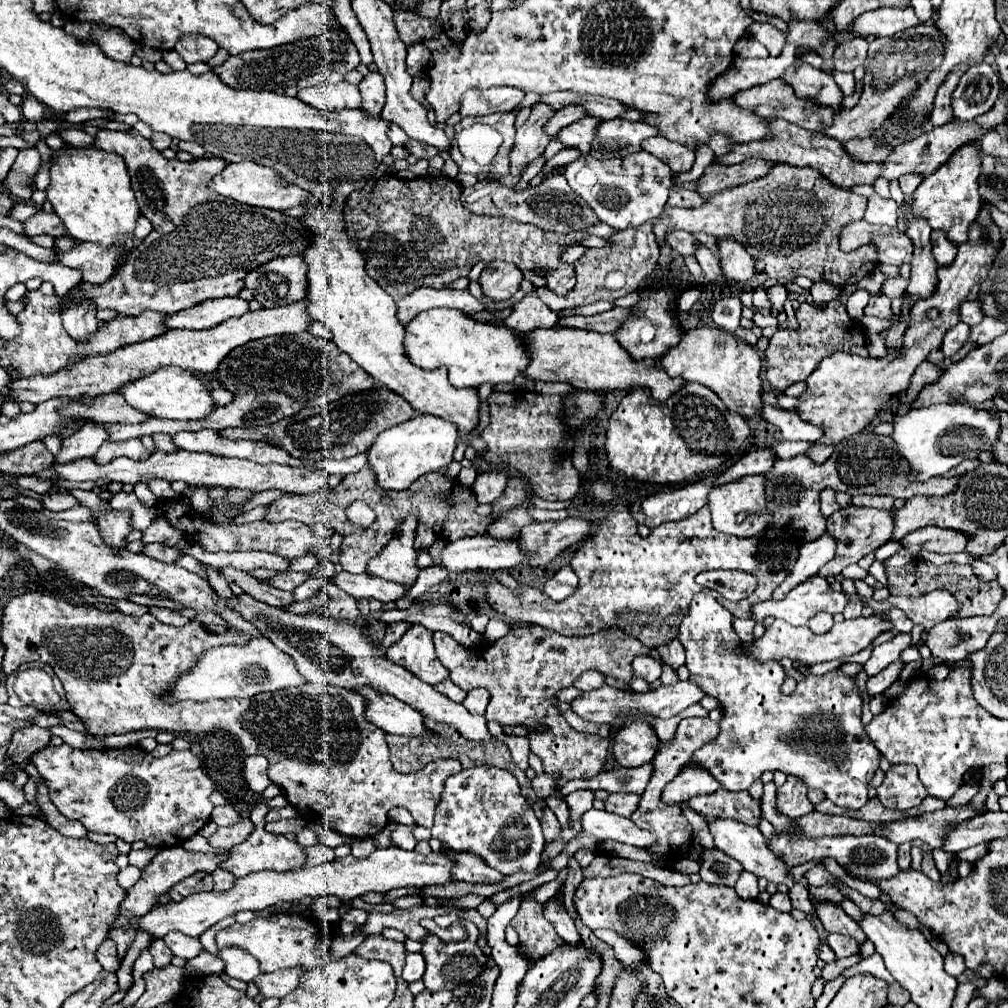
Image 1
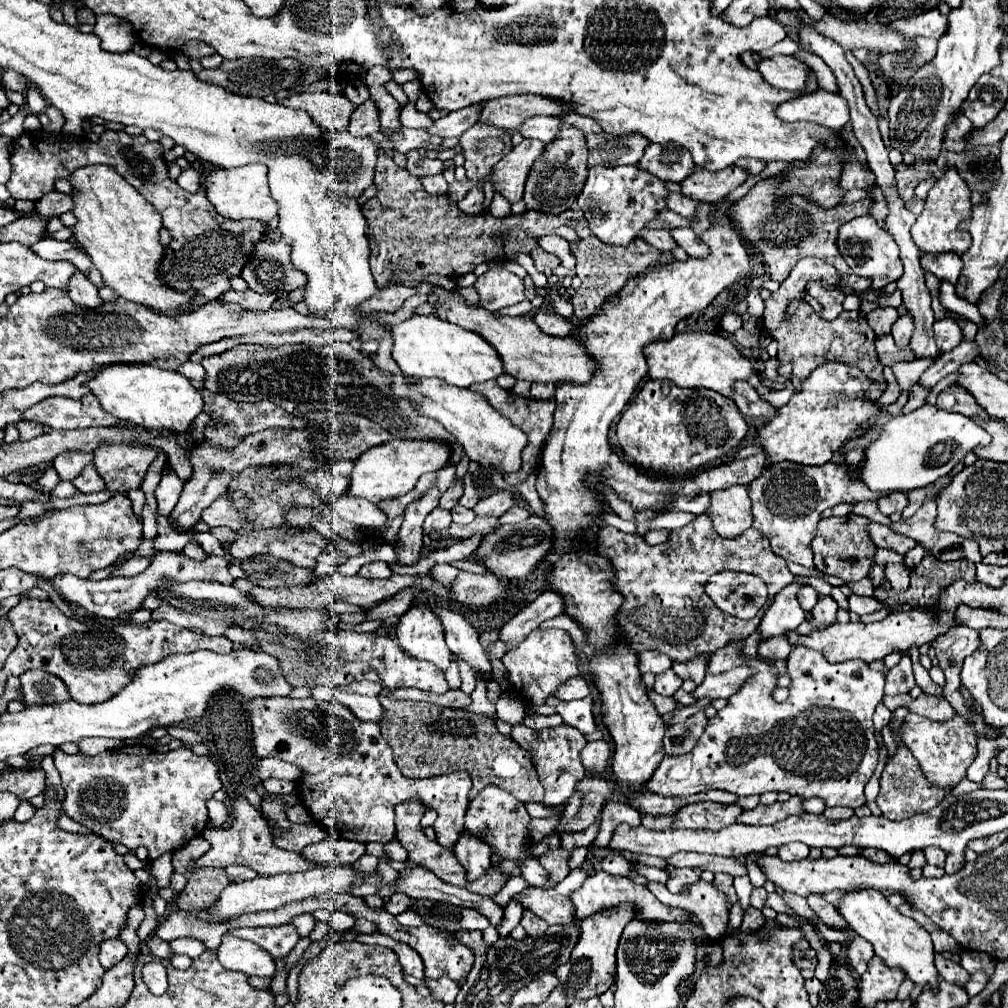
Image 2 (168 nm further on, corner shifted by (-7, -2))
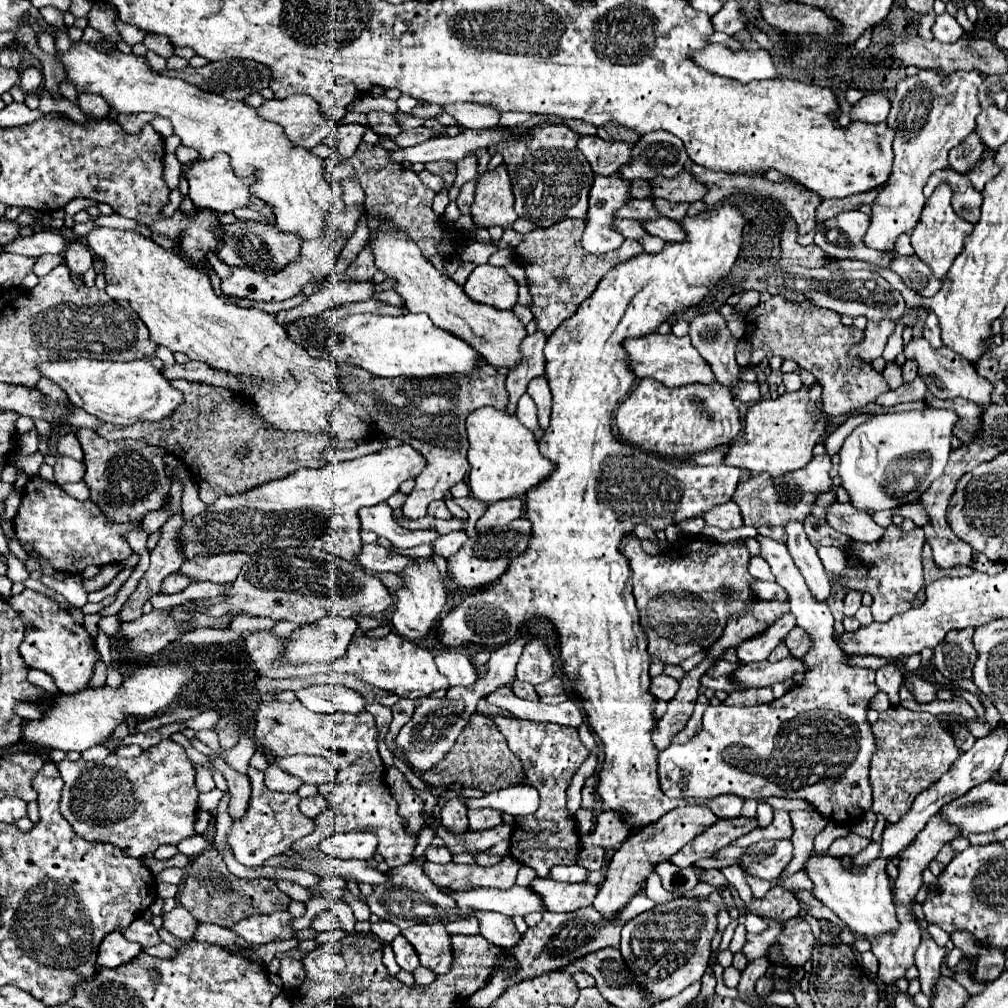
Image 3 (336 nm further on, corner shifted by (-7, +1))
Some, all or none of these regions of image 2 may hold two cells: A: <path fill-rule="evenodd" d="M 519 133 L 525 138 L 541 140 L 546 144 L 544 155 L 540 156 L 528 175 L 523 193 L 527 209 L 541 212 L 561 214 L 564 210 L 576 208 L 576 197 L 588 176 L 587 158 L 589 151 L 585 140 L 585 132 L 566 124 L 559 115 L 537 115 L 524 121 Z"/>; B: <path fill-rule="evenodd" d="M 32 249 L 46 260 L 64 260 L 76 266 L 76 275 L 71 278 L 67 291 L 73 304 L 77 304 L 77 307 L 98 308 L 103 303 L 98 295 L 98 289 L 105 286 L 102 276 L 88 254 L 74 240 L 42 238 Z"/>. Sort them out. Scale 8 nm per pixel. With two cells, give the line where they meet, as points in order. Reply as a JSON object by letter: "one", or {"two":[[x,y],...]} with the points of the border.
{"A":{"two":[[565,123],[558,130],[555,138],[546,145]]},"B":{"two":[[77,271],[80,271],[98,288]]}}

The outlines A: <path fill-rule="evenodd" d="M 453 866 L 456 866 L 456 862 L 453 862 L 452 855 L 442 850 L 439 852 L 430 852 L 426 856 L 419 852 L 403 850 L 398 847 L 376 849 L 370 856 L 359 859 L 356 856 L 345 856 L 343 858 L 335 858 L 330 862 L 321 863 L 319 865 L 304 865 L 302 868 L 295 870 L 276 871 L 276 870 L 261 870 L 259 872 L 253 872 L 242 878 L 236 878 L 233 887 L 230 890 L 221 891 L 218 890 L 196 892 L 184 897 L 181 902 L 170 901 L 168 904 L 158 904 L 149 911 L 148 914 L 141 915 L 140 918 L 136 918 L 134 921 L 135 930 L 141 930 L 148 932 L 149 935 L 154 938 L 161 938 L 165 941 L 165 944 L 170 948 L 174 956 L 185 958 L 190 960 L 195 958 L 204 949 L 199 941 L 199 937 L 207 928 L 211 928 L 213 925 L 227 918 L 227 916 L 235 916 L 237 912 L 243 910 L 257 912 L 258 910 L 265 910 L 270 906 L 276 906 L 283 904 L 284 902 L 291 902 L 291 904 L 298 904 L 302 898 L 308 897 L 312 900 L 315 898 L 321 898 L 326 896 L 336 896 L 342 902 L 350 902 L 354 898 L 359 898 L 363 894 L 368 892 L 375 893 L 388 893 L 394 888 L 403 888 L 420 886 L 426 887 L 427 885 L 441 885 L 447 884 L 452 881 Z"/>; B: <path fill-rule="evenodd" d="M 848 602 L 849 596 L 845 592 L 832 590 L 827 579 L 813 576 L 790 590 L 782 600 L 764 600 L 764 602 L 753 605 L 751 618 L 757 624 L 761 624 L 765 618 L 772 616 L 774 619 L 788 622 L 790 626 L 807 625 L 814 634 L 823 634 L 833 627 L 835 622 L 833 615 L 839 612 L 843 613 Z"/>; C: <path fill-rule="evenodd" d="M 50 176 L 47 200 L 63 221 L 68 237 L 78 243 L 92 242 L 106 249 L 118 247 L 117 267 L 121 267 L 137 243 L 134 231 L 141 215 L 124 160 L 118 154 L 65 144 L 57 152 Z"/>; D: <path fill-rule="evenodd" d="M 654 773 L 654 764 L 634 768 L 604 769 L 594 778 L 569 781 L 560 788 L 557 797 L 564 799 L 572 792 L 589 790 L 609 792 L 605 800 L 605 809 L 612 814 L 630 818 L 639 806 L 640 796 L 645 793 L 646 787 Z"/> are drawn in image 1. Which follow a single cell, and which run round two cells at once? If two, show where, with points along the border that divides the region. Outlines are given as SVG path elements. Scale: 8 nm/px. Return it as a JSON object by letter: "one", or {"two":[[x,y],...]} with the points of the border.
{"A":{"two":[[198,937],[172,930],[163,938]]},"B":{"two":[[832,615],[827,612],[817,612],[806,622],[807,624]]},"C":"one","D":{"two":[[609,794],[626,792],[635,793],[639,797]]}}

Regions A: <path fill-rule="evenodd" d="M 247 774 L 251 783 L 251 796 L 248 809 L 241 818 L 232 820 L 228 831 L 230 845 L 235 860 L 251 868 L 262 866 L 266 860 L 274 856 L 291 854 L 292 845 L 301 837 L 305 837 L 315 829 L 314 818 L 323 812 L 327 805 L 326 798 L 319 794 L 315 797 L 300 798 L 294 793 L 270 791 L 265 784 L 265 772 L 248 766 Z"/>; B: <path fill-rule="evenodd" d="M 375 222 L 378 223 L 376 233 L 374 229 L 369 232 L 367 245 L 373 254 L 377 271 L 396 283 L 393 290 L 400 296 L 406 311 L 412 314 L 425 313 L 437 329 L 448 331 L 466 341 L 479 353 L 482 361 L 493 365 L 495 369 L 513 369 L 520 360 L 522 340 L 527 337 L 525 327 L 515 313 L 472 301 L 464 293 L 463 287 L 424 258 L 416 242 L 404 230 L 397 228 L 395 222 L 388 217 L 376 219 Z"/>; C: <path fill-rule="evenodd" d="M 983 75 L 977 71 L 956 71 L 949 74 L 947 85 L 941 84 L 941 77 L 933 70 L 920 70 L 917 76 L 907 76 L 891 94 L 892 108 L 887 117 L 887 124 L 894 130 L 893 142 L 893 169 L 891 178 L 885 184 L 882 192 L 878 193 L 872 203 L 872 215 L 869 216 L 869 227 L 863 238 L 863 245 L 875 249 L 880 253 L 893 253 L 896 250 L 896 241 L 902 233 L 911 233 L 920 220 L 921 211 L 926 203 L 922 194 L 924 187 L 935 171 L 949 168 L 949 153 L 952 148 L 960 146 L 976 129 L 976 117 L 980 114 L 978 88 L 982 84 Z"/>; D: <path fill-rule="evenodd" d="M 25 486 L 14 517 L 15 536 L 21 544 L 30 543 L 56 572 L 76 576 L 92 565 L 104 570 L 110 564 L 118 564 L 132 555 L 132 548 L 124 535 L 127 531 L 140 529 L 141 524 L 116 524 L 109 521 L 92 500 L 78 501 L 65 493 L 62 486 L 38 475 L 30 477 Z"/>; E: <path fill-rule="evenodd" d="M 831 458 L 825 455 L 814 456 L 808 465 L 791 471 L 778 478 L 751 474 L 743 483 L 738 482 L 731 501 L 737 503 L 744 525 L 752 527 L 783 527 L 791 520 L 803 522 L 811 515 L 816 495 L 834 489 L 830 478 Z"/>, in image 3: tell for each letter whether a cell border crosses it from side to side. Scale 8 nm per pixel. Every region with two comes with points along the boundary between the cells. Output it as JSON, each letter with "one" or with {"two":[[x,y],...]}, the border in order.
{"A":{"two":[[301,798],[298,801],[298,808],[313,820]]},"B":"one","C":"one","D":"one","E":"one"}

